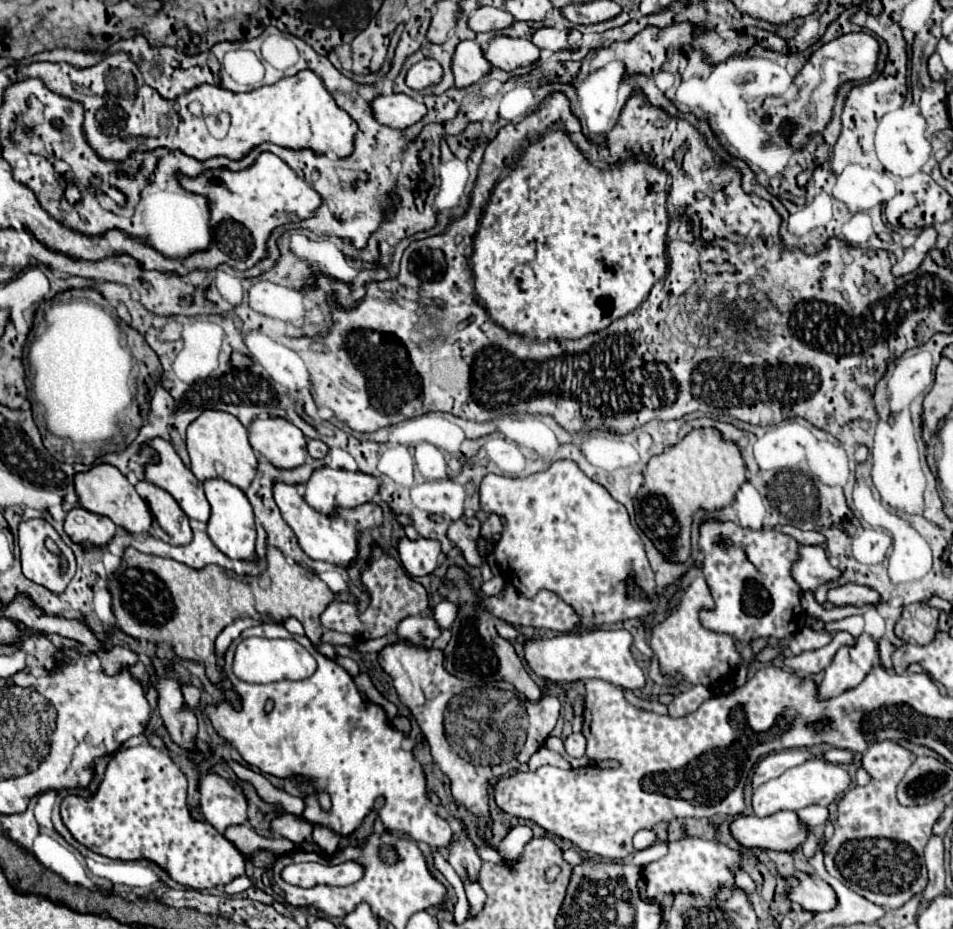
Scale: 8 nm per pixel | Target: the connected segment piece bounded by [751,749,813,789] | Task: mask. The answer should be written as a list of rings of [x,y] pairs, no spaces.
[[[789,749],[789,751],[779,751],[779,753],[769,753],[767,757],[763,757],[753,773],[753,789],[757,789],[759,785],[763,785],[765,781],[779,777],[785,769],[801,765],[803,761],[811,759],[813,753],[807,749]]]

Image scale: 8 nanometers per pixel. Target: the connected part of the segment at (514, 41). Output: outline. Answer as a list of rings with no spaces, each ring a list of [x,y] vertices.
[[[497,35],[489,41],[489,45],[483,49],[485,59],[503,71],[517,69],[521,65],[531,65],[539,59],[539,49],[531,43],[531,39],[523,37],[507,37]]]

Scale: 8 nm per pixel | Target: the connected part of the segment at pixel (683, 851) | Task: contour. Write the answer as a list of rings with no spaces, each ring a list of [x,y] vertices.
[[[687,837],[675,841],[675,853],[665,855],[643,867],[643,877],[647,879],[647,897],[653,899],[661,893],[699,893],[705,899],[727,899],[735,887],[733,871],[741,867],[741,857],[737,851],[723,843],[705,841],[697,837]]]

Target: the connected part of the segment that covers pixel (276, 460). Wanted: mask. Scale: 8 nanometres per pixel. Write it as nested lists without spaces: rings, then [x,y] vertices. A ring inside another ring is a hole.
[[[281,417],[255,419],[247,431],[255,453],[265,455],[275,467],[293,469],[305,463],[307,437],[291,421]]]

